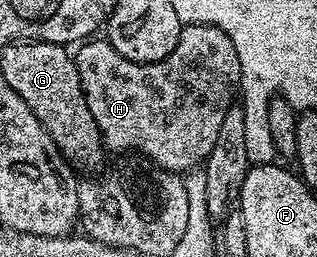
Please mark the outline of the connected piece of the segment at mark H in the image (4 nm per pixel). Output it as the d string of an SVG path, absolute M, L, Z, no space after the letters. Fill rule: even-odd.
M184 25L173 52L157 63L127 60L99 36L84 41L73 57L89 112L97 120L108 151L142 154L161 168L176 172L190 171L205 162L216 143L221 120L233 105L231 97L236 97L241 72L237 48L221 28Z

